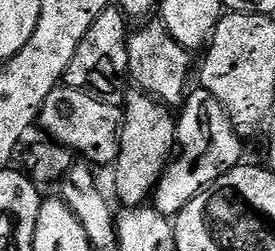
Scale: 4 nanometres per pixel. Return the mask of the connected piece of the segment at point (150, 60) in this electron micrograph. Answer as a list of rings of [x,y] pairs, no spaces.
[[[149,18],[137,29],[128,33],[125,45],[127,46],[127,62],[129,63],[129,80],[140,91],[146,92],[154,100],[165,105],[170,110],[180,109],[185,103],[189,84],[189,67],[193,60],[190,49],[184,48],[167,30],[167,26],[160,18]]]

